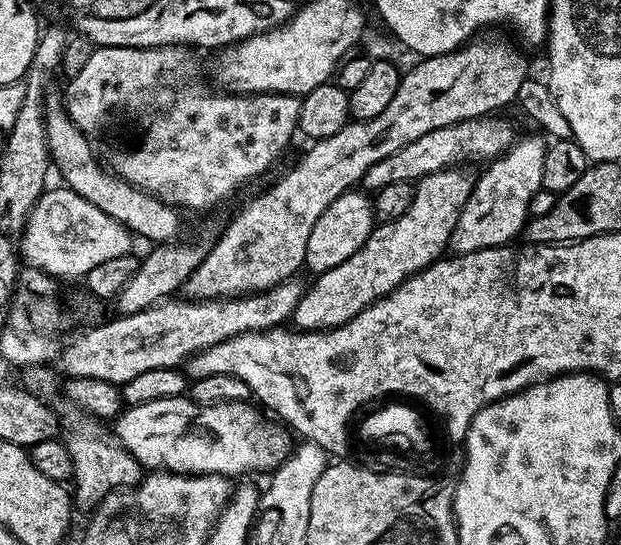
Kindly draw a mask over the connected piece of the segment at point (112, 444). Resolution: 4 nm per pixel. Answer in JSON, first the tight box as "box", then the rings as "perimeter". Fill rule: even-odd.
{"box":[64,410,144,510],"perimeter":[[[70,410],[64,416],[64,424],[70,427],[70,433],[64,436],[66,449],[72,454],[74,474],[72,477],[72,500],[85,510],[92,510],[108,494],[121,488],[134,488],[142,481],[144,469],[121,442],[114,437],[113,431],[104,429],[103,421],[81,411]]]}

